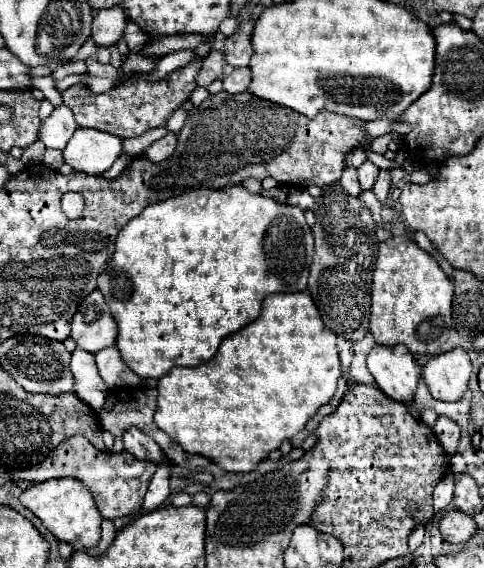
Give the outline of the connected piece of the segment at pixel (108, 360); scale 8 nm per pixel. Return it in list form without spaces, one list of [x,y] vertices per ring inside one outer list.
[[[117,347],[101,349],[99,353],[95,353],[95,359],[97,359],[99,375],[101,375],[103,381],[109,385],[109,389],[139,389],[139,385],[143,383],[143,379],[141,379],[139,375],[135,375],[135,373],[123,363]]]

